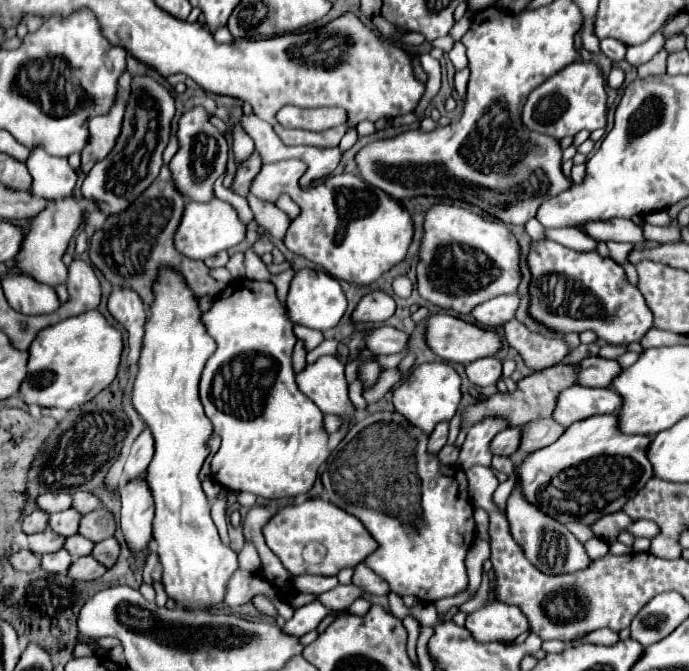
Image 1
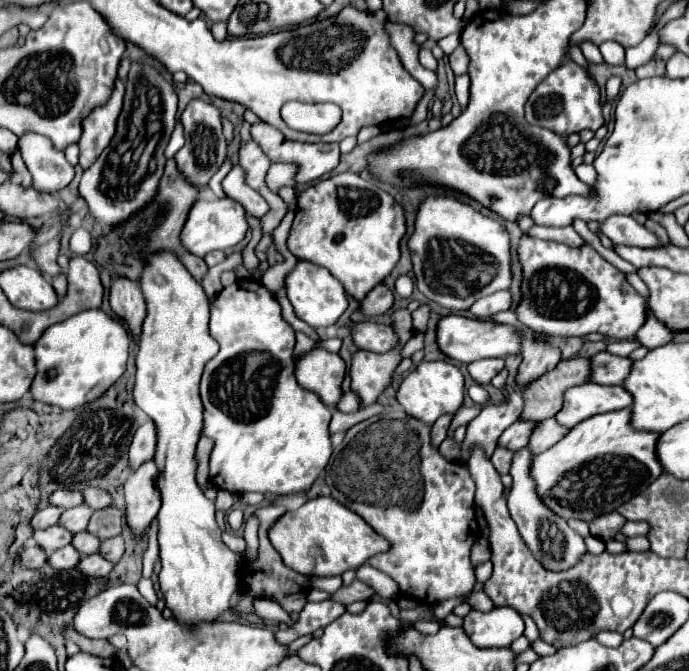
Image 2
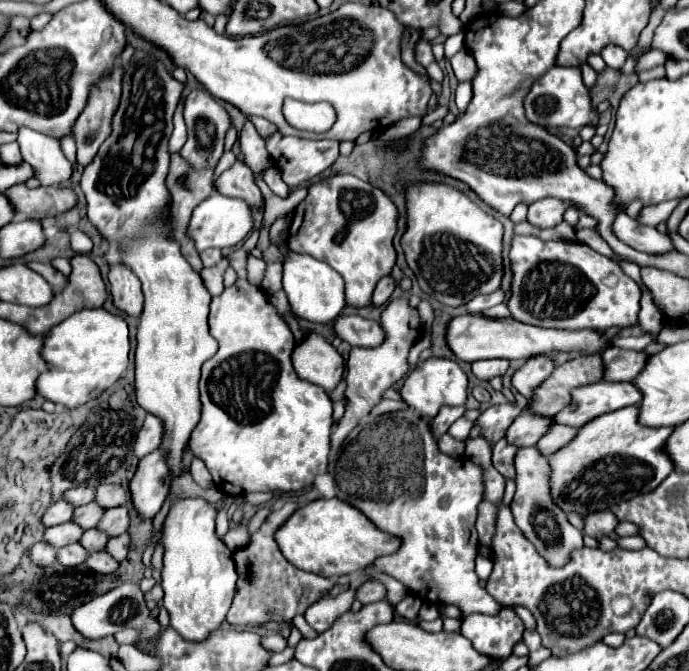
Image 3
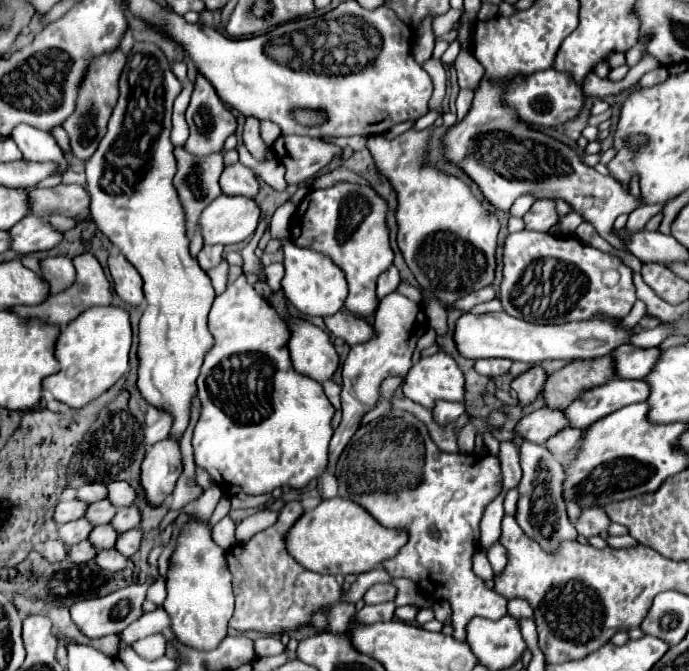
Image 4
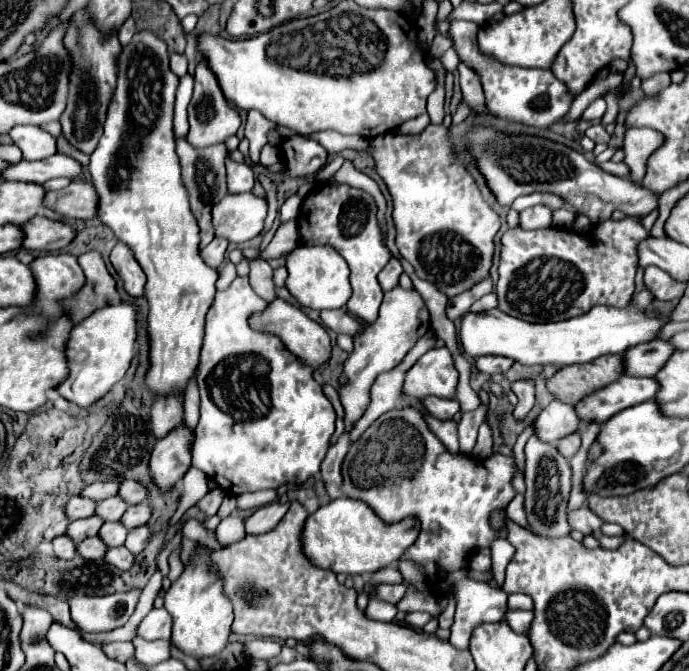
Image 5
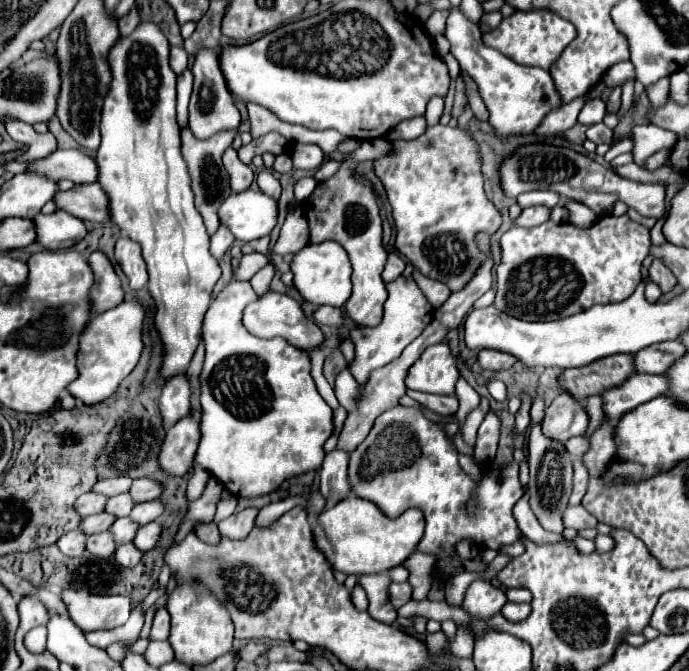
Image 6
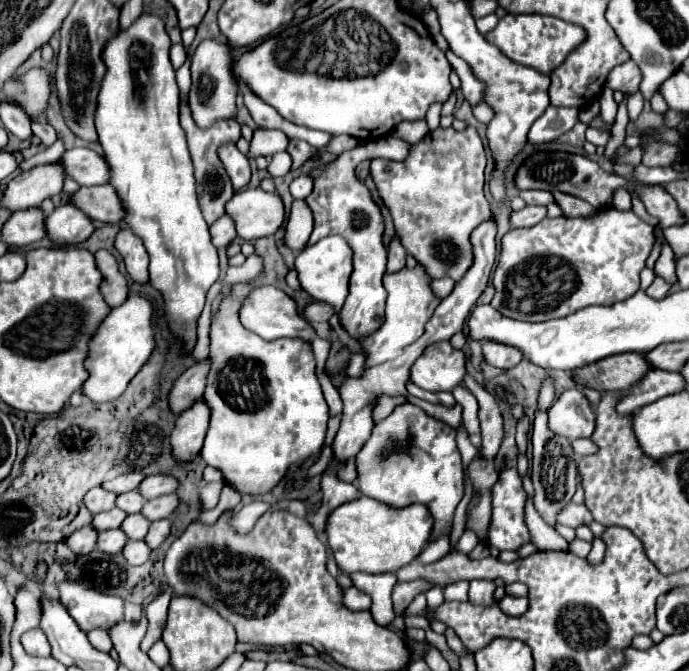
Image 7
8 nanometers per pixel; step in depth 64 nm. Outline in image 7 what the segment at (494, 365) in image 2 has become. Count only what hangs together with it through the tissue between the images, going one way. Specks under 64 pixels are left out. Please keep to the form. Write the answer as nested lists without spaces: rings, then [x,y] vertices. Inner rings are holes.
[[[486,340],[482,348],[484,348],[486,362],[496,368],[514,368],[518,362],[524,360],[524,354],[518,348],[508,346],[508,344]]]

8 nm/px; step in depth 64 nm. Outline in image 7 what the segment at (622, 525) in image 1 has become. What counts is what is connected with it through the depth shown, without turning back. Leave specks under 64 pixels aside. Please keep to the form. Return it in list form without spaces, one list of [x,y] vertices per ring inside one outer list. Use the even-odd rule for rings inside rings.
[[[570,502],[568,506],[564,506],[560,510],[560,514],[556,516],[558,524],[570,526],[570,528],[578,528],[582,524],[590,524],[592,522],[592,514],[588,512],[588,508],[584,504],[574,504]]]

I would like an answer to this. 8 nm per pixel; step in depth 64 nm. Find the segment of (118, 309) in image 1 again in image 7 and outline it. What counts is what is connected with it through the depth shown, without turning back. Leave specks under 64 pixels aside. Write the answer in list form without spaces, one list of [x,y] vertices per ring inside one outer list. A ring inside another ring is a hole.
[[[128,228],[120,230],[116,236],[116,250],[122,254],[126,270],[134,282],[148,282],[148,252],[142,240]]]

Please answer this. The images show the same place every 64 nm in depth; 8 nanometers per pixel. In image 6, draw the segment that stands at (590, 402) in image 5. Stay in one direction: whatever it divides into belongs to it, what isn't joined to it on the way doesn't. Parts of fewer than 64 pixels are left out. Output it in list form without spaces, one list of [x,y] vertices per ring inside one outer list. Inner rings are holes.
[[[636,374],[632,380],[628,380],[628,384],[624,384],[624,388],[612,388],[612,392],[604,392],[604,412],[606,416],[610,416],[610,420],[618,422],[620,416],[624,416],[626,412],[634,410],[636,406],[650,402],[662,394],[666,394],[670,390],[670,378],[666,374]]]

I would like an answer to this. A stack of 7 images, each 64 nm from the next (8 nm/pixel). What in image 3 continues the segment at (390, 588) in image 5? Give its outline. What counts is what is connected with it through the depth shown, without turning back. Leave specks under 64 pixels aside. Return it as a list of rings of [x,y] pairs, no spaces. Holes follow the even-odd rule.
[[[366,582],[364,586],[360,586],[356,600],[360,600],[362,604],[372,604],[372,602],[380,602],[386,598],[386,588],[380,582]]]

